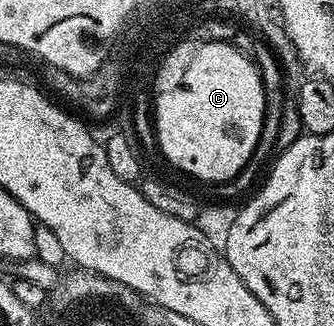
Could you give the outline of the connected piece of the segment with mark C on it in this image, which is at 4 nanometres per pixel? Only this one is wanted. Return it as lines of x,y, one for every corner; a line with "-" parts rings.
229,42
225,46
201,46
190,53
191,61
183,72
179,85
168,87
161,105
161,126
157,130
158,151
167,152
167,160
175,168
183,168
187,176
200,176
222,185
228,182
251,163
251,155
261,134
265,114
265,94
250,55
241,53

